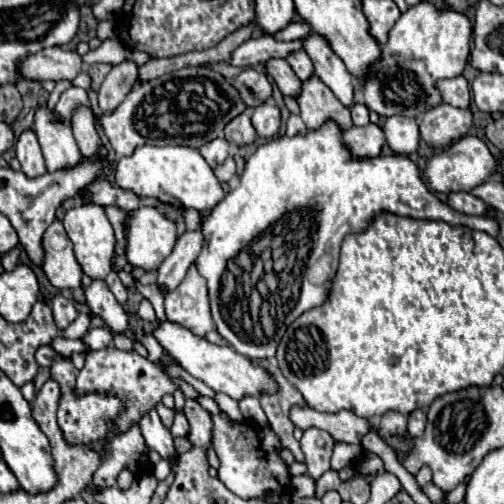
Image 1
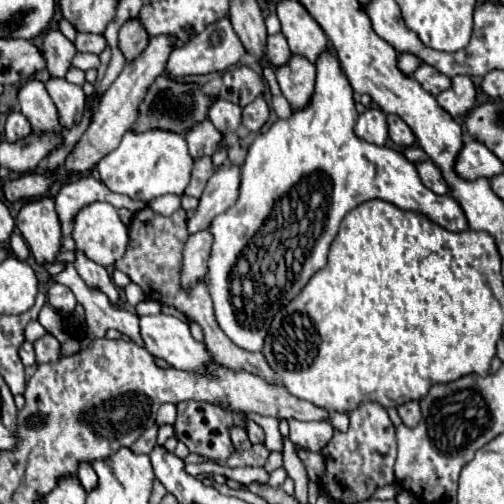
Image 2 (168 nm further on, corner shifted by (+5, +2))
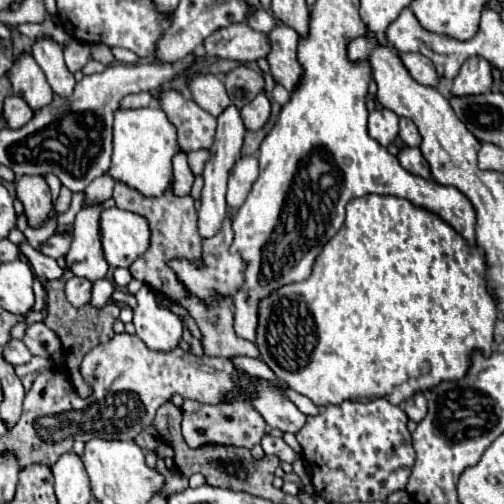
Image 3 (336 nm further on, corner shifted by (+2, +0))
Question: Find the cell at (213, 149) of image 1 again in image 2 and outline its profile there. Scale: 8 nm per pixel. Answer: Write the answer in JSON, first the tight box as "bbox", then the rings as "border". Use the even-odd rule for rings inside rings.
{"bbox":[186,118,222,158],"border":[[[208,118],[186,132],[186,142],[192,158],[210,156],[210,152],[218,148],[218,140],[222,140],[222,134],[214,128],[214,124],[210,124]]]}

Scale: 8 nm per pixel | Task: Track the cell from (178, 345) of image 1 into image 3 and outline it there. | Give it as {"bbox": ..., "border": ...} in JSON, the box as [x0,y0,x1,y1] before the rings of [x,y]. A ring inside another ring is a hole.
{"bbox":[133,286,183,352],"border":[[[143,286],[137,294],[137,308],[133,310],[133,324],[137,330],[137,336],[157,352],[169,352],[175,350],[183,336],[183,322],[177,314],[171,310],[157,308],[155,294],[149,292],[147,286]]]}

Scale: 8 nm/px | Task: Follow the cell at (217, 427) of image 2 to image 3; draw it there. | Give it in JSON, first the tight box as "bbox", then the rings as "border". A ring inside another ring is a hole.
{"bbox":[181,398,269,450],"border":[[[243,398],[235,402],[223,402],[217,406],[185,400],[181,410],[183,410],[183,424],[181,424],[183,438],[191,448],[213,444],[213,446],[243,446],[251,450],[255,444],[261,442],[265,430],[269,428],[267,422],[261,418],[261,414],[257,414],[257,410],[253,410],[253,406],[249,406],[249,402],[245,402]]]}

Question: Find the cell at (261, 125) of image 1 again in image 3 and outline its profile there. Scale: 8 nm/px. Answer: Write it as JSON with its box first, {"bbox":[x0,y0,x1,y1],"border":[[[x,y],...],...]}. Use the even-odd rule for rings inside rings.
{"bbox":[241,92,271,130],"border":[[[261,92],[253,102],[249,102],[247,106],[241,108],[241,118],[247,130],[261,130],[265,126],[265,122],[271,116],[271,108],[269,108],[269,100],[267,96]]]}

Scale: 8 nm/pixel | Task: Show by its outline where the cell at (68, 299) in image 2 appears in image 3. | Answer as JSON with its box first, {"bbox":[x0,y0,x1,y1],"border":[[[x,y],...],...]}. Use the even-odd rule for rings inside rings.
{"bbox":[65,276,91,308],"border":[[[73,276],[73,278],[69,278],[67,284],[65,284],[65,294],[67,294],[71,306],[81,308],[81,306],[85,306],[85,304],[89,302],[89,298],[91,298],[91,282],[85,280],[85,278]]]}

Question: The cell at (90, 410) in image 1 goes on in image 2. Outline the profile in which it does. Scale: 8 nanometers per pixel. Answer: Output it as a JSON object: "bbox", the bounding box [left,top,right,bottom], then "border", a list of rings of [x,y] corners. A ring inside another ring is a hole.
{"bbox":[34,334,60,362],"border":[[[44,334],[34,342],[34,352],[36,360],[42,362],[54,362],[60,358],[60,342],[52,334]]]}

